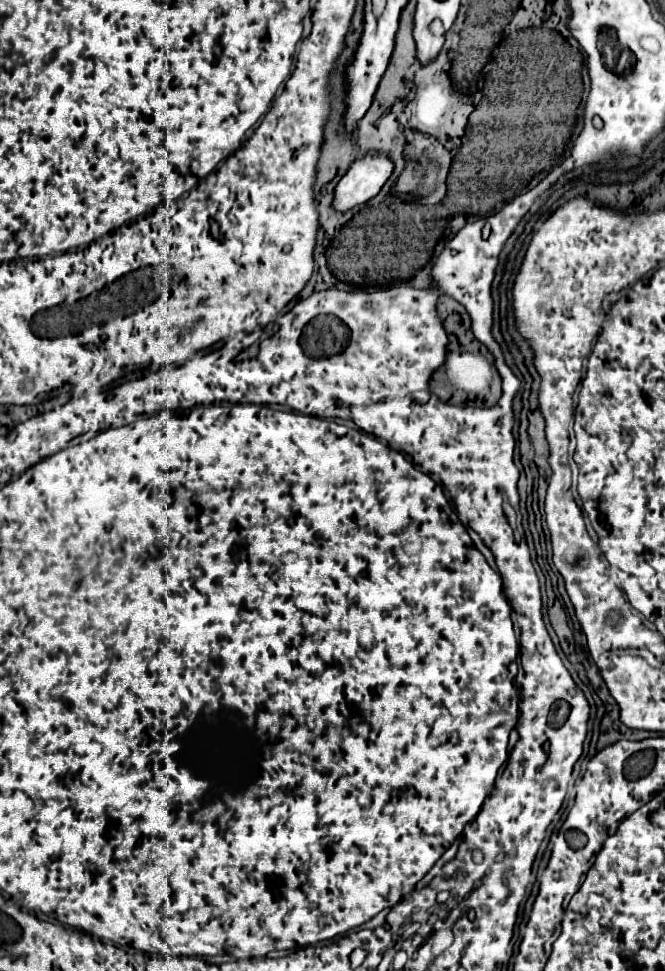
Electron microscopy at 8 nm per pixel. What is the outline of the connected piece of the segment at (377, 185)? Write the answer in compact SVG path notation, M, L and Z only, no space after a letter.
M369 152L367 156L355 160L347 174L335 188L333 208L347 212L357 204L365 204L379 194L383 184L393 174L393 160L383 152Z

